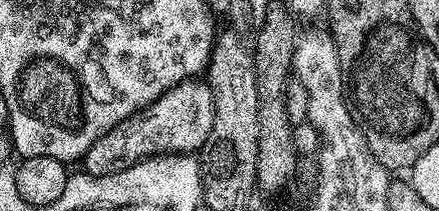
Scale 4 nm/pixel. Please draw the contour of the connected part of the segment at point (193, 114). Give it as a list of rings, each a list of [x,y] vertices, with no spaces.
[[[188,81],[179,84],[170,94],[162,95],[150,103],[144,111],[121,121],[109,133],[105,133],[93,145],[89,145],[87,154],[81,160],[84,172],[95,175],[117,173],[126,167],[150,159],[152,155],[185,155],[202,151],[213,125],[214,105],[211,90],[203,81]]]

